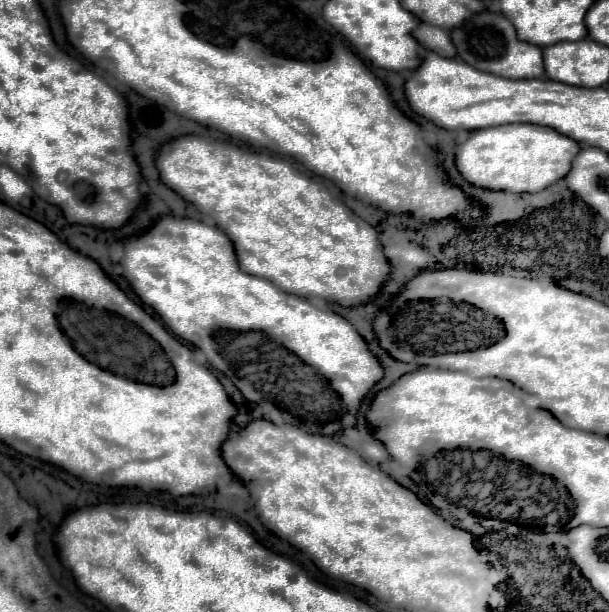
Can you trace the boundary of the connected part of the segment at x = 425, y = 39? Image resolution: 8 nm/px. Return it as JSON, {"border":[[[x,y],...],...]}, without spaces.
{"border":[[[422,22],[416,30],[414,30],[414,36],[418,38],[418,42],[430,50],[430,52],[436,52],[440,56],[450,56],[450,58],[456,58],[454,56],[454,44],[450,44],[450,34],[442,28],[434,28],[426,22]]]}

